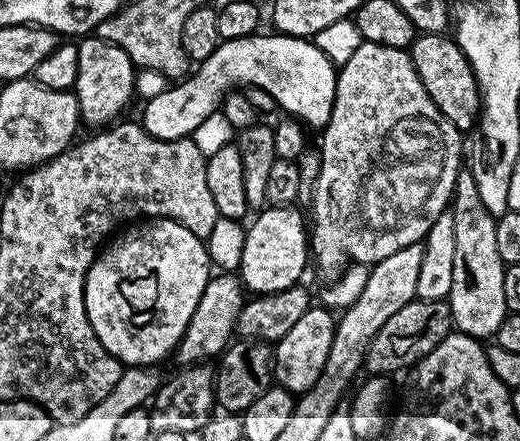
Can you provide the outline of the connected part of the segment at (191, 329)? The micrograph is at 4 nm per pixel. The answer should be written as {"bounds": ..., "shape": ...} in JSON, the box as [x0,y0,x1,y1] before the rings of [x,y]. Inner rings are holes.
{"bounds":[175,273,247,367],"shape":[[[214,273],[210,277],[209,283],[203,288],[203,296],[199,296],[199,304],[195,304],[191,324],[187,324],[181,337],[181,343],[176,348],[175,358],[181,361],[180,365],[186,367],[205,364],[224,354],[226,346],[230,345],[231,339],[234,337],[237,317],[245,307],[246,301],[247,291],[236,273]]]}

